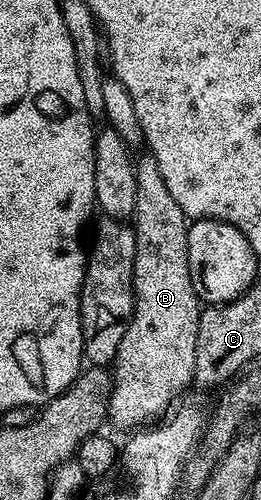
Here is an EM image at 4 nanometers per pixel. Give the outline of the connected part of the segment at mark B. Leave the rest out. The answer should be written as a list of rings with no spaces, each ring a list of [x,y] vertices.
[[[151,155],[135,162],[138,199],[134,214],[134,232],[136,234],[136,258],[134,259],[134,291],[136,308],[127,322],[122,339],[114,346],[116,362],[110,368],[113,380],[112,391],[108,394],[109,422],[113,421],[120,429],[135,431],[147,427],[157,419],[163,418],[173,408],[176,396],[187,385],[193,384],[195,375],[195,344],[197,342],[198,323],[202,312],[202,302],[196,296],[194,283],[190,279],[188,262],[189,218],[184,216],[182,207],[174,203],[174,195],[166,187],[166,179],[158,169],[158,163]]]

